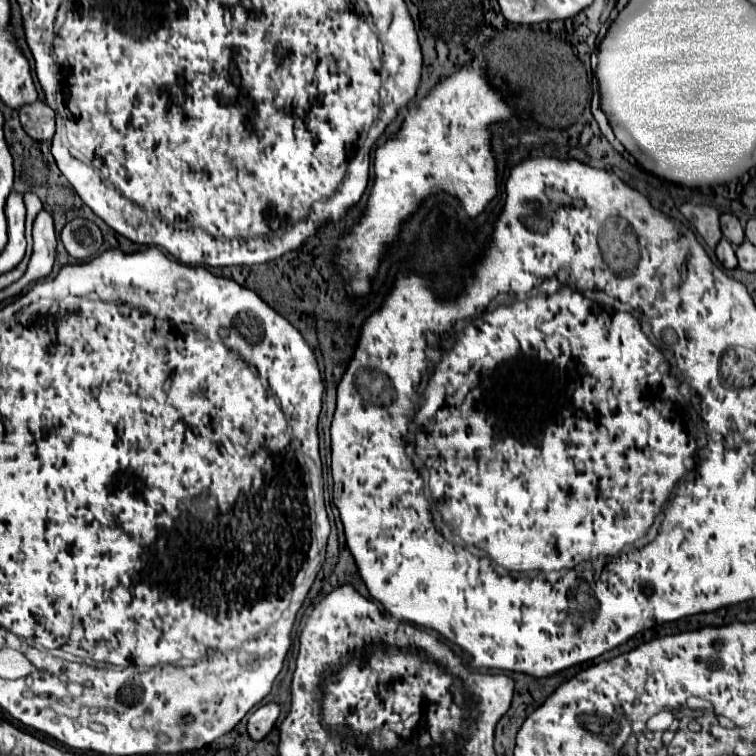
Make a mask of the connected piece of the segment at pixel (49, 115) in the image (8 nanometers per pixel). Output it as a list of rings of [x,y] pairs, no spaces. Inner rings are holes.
[[[42,101],[22,107],[20,121],[24,131],[36,141],[50,141],[54,137],[54,111]]]

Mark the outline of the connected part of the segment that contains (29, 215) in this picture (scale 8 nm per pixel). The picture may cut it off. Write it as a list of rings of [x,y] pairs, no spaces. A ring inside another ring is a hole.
[[[24,193],[24,205],[26,205],[26,229],[32,229],[34,217],[42,211],[42,203],[34,193]]]

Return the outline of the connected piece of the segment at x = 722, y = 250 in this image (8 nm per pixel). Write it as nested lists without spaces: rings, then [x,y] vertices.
[[[720,239],[720,243],[718,243],[718,247],[716,247],[716,257],[718,257],[718,261],[724,265],[724,267],[728,267],[728,269],[736,269],[738,267],[738,263],[736,263],[736,255],[734,255],[734,247],[728,243],[728,239]]]

